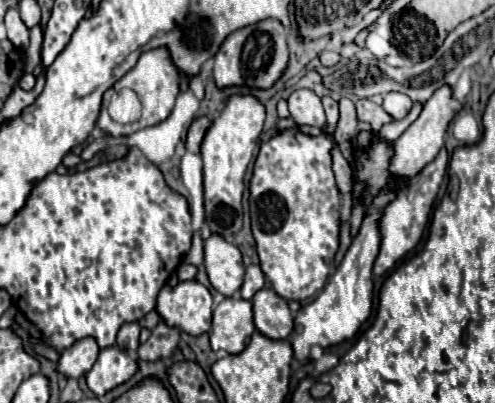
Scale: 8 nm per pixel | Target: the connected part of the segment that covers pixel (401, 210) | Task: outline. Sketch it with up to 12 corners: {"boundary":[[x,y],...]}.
{"boundary":[[441,148],[381,218],[385,276],[419,244],[449,154]]}

